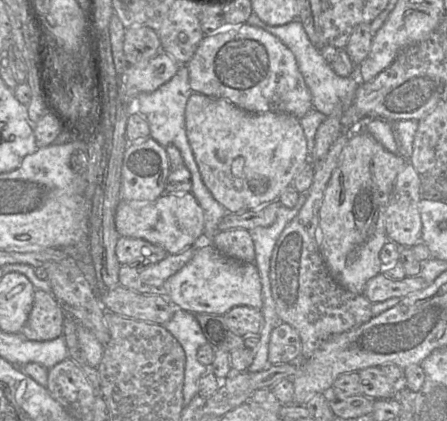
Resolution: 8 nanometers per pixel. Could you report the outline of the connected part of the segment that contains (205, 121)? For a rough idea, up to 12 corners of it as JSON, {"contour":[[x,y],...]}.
{"contour":[[192,92],[185,129],[227,212],[279,199],[306,164],[300,121]]}

